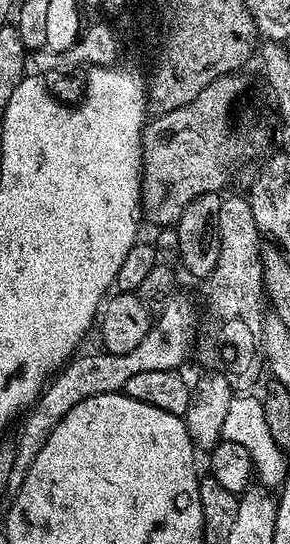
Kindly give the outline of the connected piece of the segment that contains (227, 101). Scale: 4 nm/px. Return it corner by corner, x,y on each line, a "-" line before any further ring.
234,72
219,76
191,104
175,108
166,114
158,114
146,125
141,136
141,201
144,213
157,228
172,227
183,216
183,208
204,194
224,191
224,186
233,178
233,173
248,158
257,158
265,150
269,138
260,120
253,118
253,106
249,103
249,82
244,73

